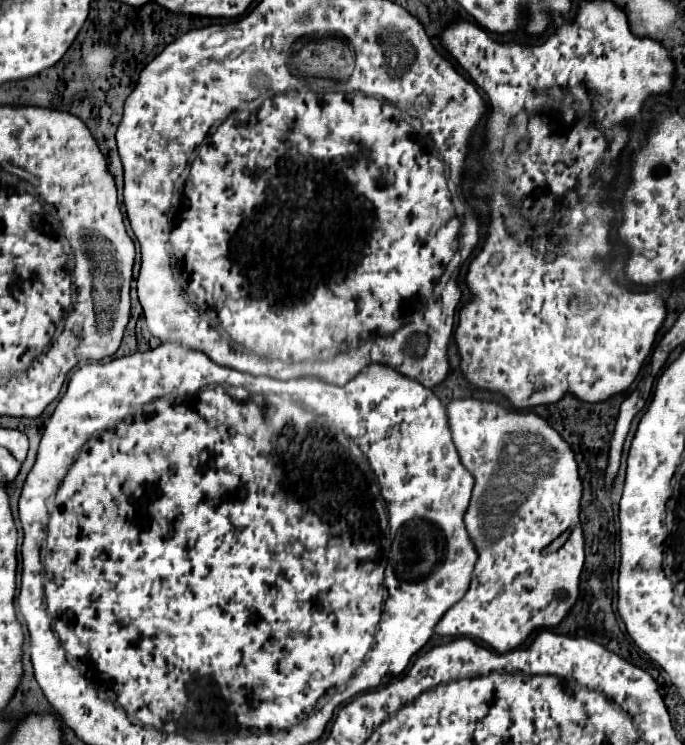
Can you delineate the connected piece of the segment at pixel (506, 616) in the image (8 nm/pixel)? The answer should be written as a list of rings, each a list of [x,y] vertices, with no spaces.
[[[455,398],[447,404],[447,420],[449,420],[449,428],[451,428],[457,452],[461,456],[461,464],[475,478],[473,498],[471,498],[469,510],[465,514],[465,526],[467,526],[469,538],[471,538],[479,558],[477,558],[477,564],[473,570],[473,580],[471,580],[467,594],[455,606],[451,606],[451,610],[447,610],[447,614],[443,614],[443,618],[435,626],[435,634],[439,634],[439,636],[467,636],[473,640],[481,640],[481,642],[489,644],[493,650],[497,650],[499,654],[503,654],[503,652],[515,650],[517,646],[523,646],[533,632],[559,626],[569,616],[571,608],[579,600],[579,582],[581,582],[581,572],[583,572],[583,564],[585,564],[585,536],[583,536],[581,522],[579,522],[583,484],[581,484],[575,452],[563,440],[563,436],[557,430],[553,430],[553,426],[545,418],[541,418],[541,414],[537,414],[535,410],[513,410],[511,406],[505,406],[495,400],[483,400],[483,398]]]

